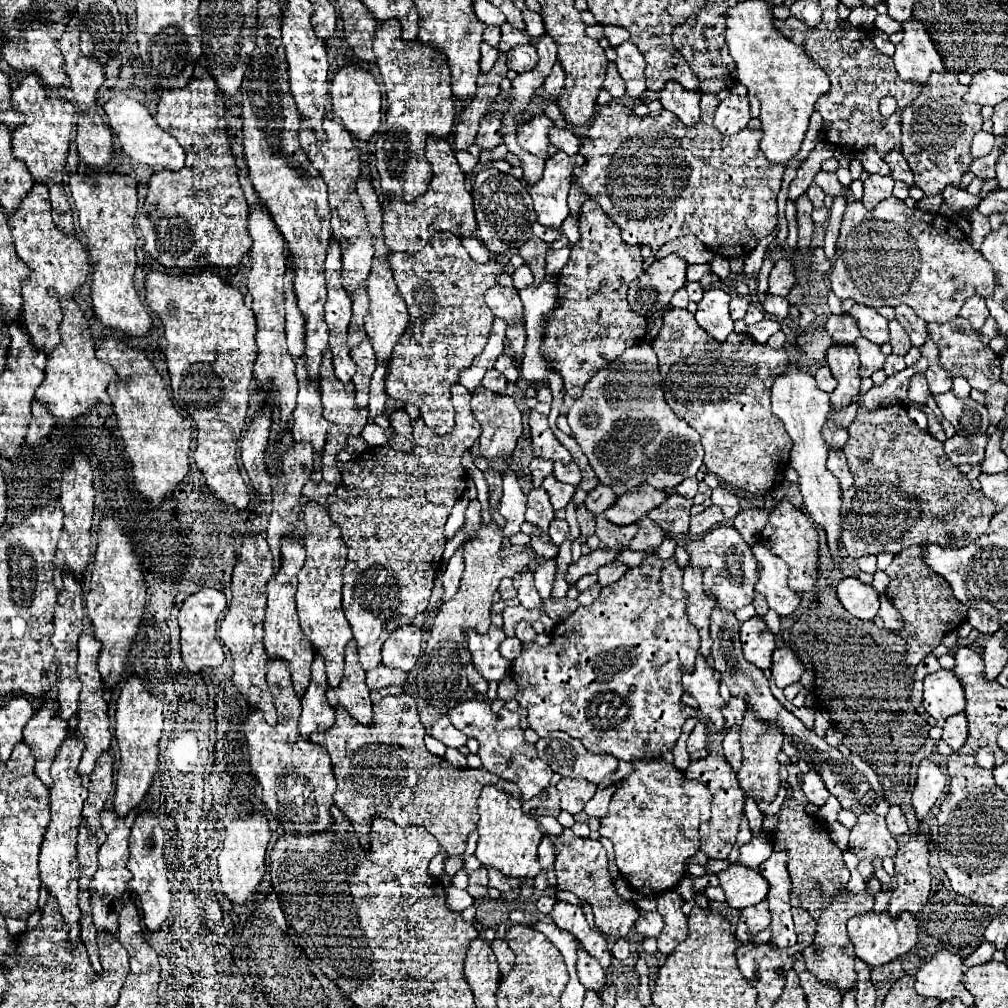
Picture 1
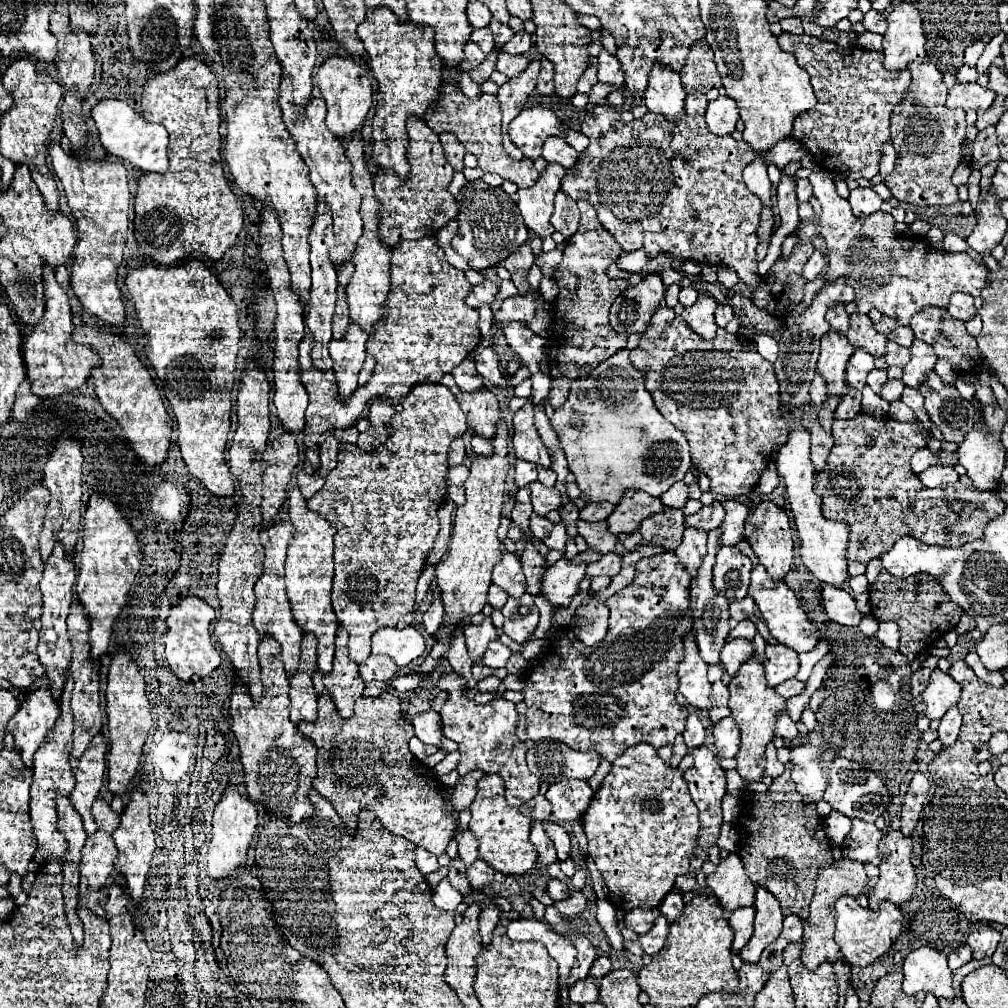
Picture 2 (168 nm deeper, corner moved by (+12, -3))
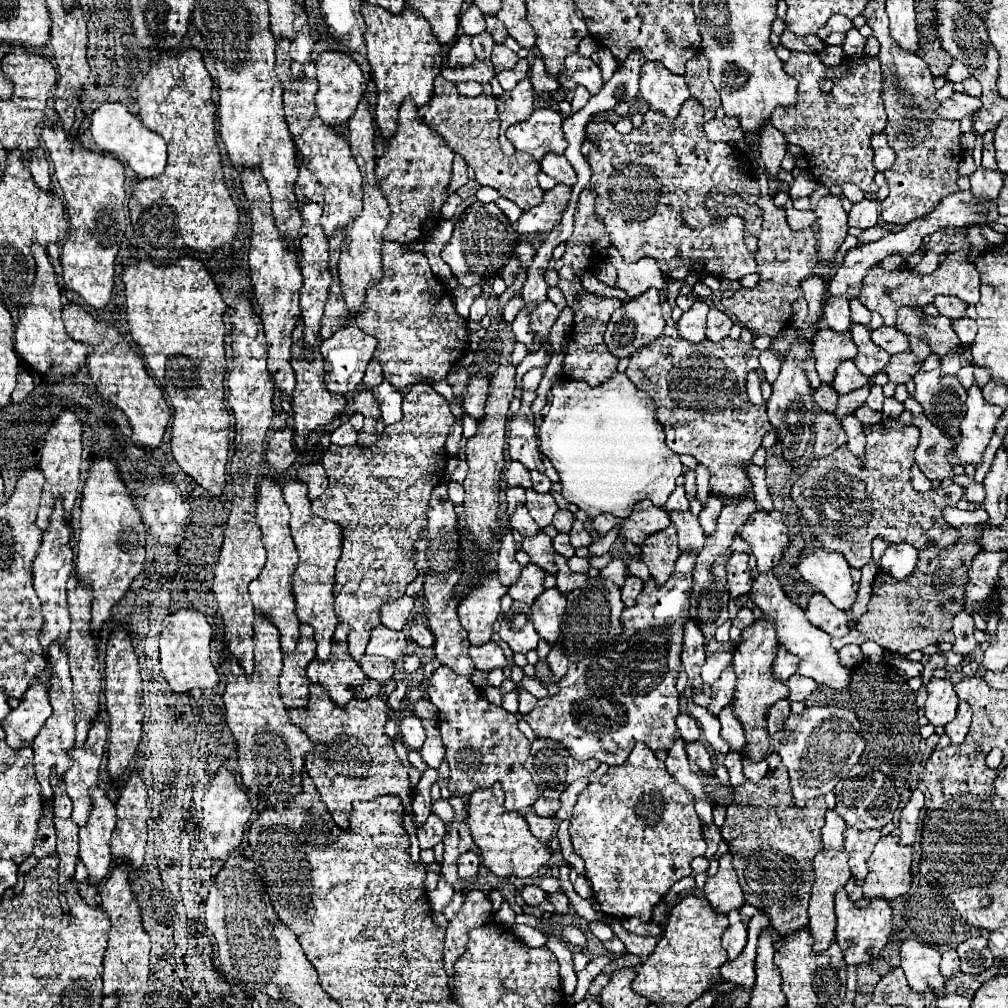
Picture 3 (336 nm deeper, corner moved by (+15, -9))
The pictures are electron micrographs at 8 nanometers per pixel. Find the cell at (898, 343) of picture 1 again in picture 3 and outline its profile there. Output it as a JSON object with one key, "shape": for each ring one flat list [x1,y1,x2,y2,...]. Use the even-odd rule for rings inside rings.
{"shape":[[905,352,891,356,890,361,884,368,884,372,888,374,888,378,896,384,904,384,908,382,920,368,921,362,914,354]]}

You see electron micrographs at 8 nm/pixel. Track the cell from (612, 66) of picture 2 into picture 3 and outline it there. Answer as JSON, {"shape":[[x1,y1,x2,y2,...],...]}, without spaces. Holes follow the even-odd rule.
{"shape":[[578,54,568,56,564,62,564,74,560,76,560,86,564,90,572,90,574,86,584,86,588,88,590,94,596,94,604,86,602,70,598,64,592,62,592,58,584,58]]}

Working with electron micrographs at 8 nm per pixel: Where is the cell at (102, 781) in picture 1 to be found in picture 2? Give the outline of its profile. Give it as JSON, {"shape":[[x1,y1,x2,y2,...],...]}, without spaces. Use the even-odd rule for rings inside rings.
{"shape":[[103,734,93,736,91,744,87,746,87,750,83,752,81,758,71,758,71,766,73,766,73,774,75,774,75,788,69,794,75,810,81,814,83,818,83,826,85,832,91,836,97,830,97,824,93,820,91,814,91,806,95,802,95,798,99,796,99,788,103,782,103,774,105,774,105,752,107,752,107,742]]}

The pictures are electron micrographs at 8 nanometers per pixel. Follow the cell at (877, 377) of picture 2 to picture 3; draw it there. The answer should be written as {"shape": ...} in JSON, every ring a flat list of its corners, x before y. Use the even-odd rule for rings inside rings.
{"shape":[[874,384,870,388,870,396,866,400,866,404,872,408,872,410,882,410,882,402,884,402,884,394,882,394,882,386]]}

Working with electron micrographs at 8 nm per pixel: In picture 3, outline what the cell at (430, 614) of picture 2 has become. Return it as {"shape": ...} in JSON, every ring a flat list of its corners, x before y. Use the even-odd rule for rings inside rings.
{"shape":[[415,624,410,628,410,638,418,646,432,646,434,644,434,636,432,636,432,632,426,627,425,624]]}

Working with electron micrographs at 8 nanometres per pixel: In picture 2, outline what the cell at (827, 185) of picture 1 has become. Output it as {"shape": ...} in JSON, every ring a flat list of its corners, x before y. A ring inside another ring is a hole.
{"shape":[[813,170,809,176,813,184,813,196,817,196,821,204,821,234,825,238,825,248,827,248,827,260,829,260,829,272,825,278,833,282,835,278,843,276,849,286,855,290,855,302,857,310,861,314,869,314,871,308,877,308,883,316,895,318,899,324,907,326,911,316,919,312,921,308,927,306,939,306,945,308,949,302,949,296,953,292,965,292,971,296,979,296,981,290,987,284,987,268,979,262,975,262,969,254,953,254,953,252,937,252,933,250,927,242,923,240,913,240,909,236,903,236,895,232,895,220,891,214,885,212,875,212,863,220,855,218,851,212,851,206,845,198,837,194,833,188,833,176,823,170]]}

